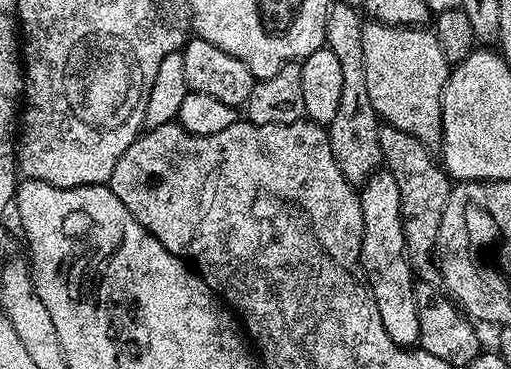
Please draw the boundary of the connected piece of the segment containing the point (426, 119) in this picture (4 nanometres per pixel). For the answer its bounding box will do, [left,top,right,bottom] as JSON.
[360,21,452,145]

